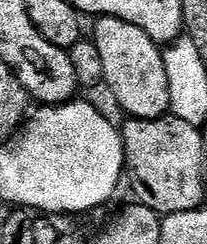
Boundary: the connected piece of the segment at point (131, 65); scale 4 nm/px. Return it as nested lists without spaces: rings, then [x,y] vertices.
[[[99,17],[96,22],[93,40],[101,54],[103,81],[111,88],[116,103],[127,112],[128,118],[152,121],[168,116],[171,108],[171,81],[165,71],[163,49],[132,21]]]

